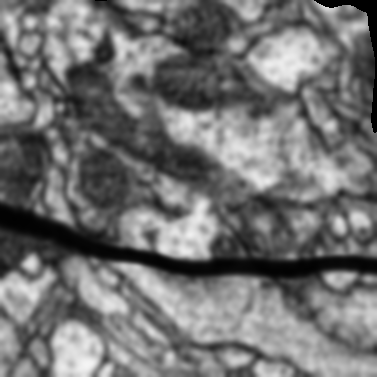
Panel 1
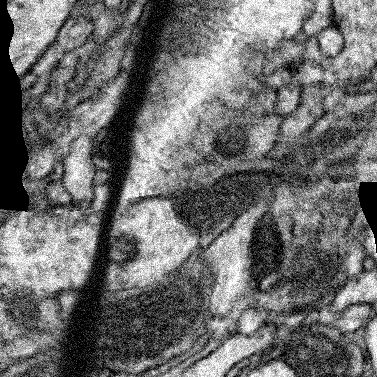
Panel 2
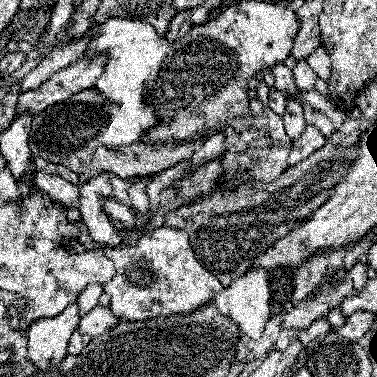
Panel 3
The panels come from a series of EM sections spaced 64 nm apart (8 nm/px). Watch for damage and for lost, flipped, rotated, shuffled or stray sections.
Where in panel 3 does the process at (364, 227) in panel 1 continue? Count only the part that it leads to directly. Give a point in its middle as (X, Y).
(13, 147)

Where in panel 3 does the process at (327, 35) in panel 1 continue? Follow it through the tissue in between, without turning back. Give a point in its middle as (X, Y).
(136, 67)

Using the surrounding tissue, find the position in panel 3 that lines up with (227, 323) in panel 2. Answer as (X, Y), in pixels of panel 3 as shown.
(265, 343)

